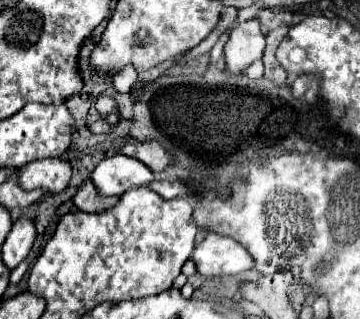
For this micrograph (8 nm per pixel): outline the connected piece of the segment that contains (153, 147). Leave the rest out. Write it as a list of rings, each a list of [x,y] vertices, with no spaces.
[[[149,141],[149,143],[127,143],[121,149],[121,153],[143,161],[151,171],[163,171],[173,163],[173,155],[169,155],[169,153],[167,153],[167,163],[165,163],[163,147],[159,143],[153,143],[153,141]]]

